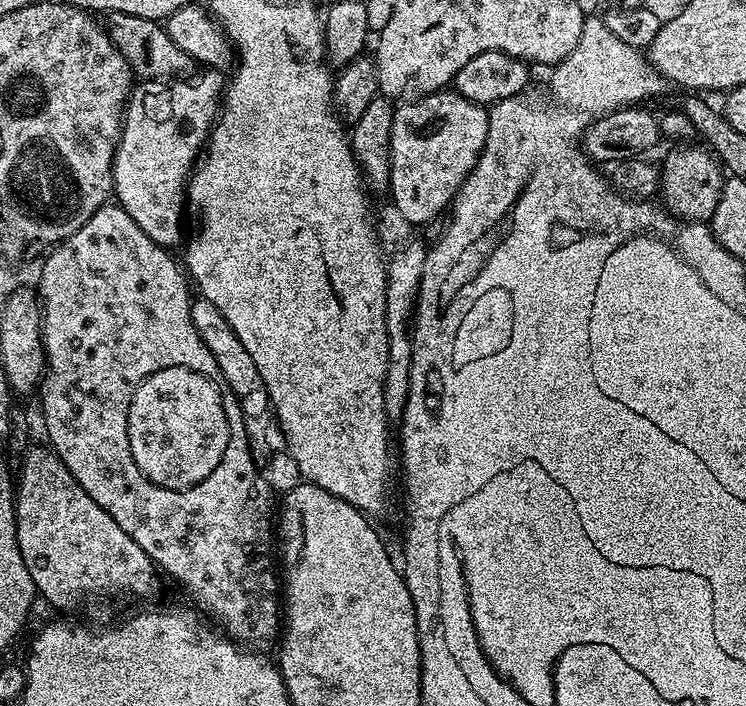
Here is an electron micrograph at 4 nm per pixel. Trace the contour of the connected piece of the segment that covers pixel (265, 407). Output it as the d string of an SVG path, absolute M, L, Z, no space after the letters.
M201 296L193 299L191 322L198 331L198 336L202 338L202 342L206 343L206 348L214 355L214 360L218 363L221 381L226 382L225 387L235 394L236 400L243 410L245 424L249 428L248 445L251 448L251 456L257 467L265 467L274 452L272 444L276 428L270 416L269 418L263 416L265 413L269 413L271 404L269 392L266 390L262 376L258 374L258 366L255 365L254 358L251 358L250 354L247 353L242 342L238 341L238 336L234 334L233 328L226 322L226 318L222 317L222 312L208 299Z

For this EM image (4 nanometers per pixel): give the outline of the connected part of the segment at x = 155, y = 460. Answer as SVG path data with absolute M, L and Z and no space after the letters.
M166 367L148 376L131 399L127 415L130 450L147 480L166 489L188 489L218 466L229 441L221 387L188 367Z

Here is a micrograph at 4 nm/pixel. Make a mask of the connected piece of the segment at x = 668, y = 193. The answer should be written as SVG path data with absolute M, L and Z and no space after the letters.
M672 146L664 156L660 169L659 199L664 199L663 207L683 221L711 221L722 194L726 179L720 161L707 147L688 148L692 146Z

